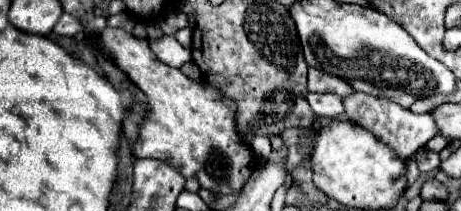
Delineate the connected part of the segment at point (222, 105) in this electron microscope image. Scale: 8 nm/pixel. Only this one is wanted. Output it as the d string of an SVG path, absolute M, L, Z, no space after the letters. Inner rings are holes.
M105 27L105 31L99 33L99 47L103 47L103 51L107 51L107 55L111 55L111 59L115 59L115 65L129 75L129 79L147 95L147 101L149 101L149 113L141 125L139 141L135 143L133 153L139 159L159 159L159 161L169 163L179 173L183 173L185 179L195 177L199 181L199 185L203 189L211 191L213 195L239 195L243 185L247 183L249 175L257 167L257 159L255 159L253 149L239 139L239 133L235 127L237 125L235 123L237 105L231 99L223 97L221 91L217 95L217 89L207 87L205 81L189 79L179 69L161 63L153 55L147 39L137 39L123 29Z

